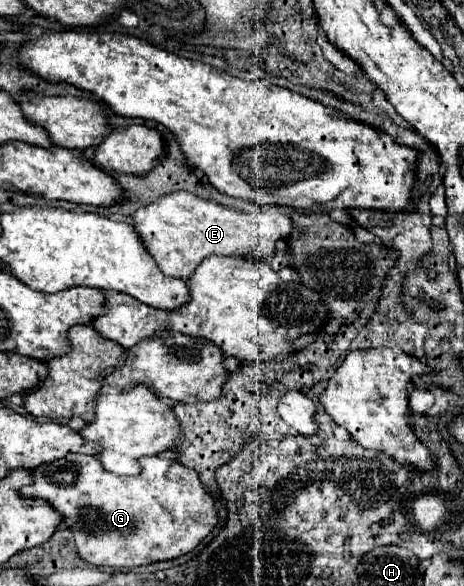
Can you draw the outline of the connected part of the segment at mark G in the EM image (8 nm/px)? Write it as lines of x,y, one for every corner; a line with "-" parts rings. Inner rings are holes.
68,453
62,459
32,469
32,483
22,487
20,495
26,499
48,501
64,517
64,523
68,523
68,529
74,533
80,559
94,567
140,567
154,561
174,559
192,551
212,531
212,527
218,521
214,499
200,483
198,473
184,467
178,461
142,457
138,459
138,463
142,467
140,475
120,477
104,471
100,461
92,455

